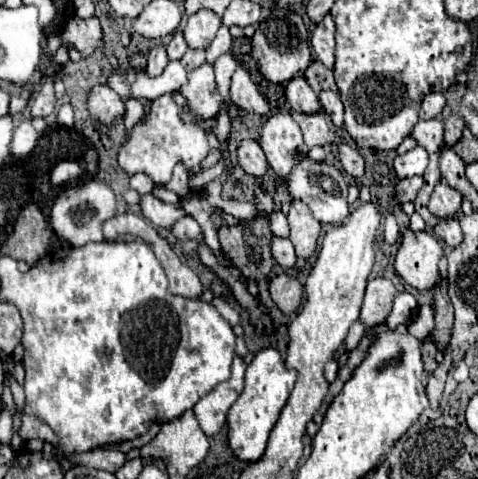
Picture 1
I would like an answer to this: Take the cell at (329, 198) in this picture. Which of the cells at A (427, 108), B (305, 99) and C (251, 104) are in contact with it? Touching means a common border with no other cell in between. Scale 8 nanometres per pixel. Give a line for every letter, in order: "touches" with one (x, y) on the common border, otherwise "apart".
A: apart
B: apart
C: apart

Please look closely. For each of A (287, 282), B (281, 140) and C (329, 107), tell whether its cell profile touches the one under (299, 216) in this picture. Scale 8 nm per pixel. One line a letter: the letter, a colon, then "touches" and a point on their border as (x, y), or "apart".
A: apart
B: apart
C: apart

